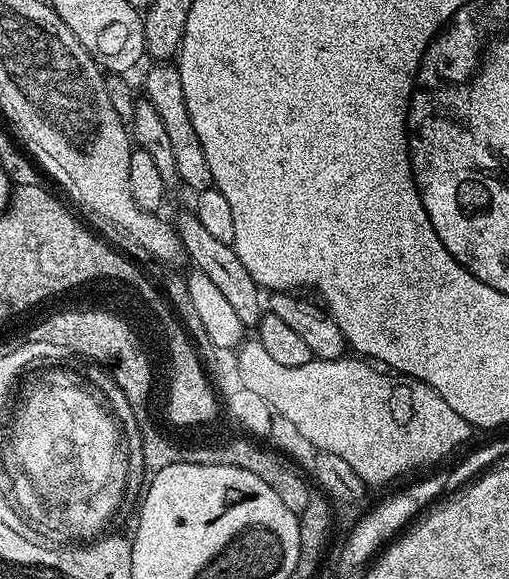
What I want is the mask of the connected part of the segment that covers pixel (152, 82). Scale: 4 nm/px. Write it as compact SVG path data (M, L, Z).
M161 61L153 65L145 75L144 98L151 105L155 105L155 113L159 113L159 121L163 121L163 129L167 129L171 150L175 153L178 180L182 184L185 182L193 193L212 187L213 178L211 165L207 165L207 153L203 153L203 145L199 145L195 125L191 125L191 113L187 113L187 101L183 101L183 81L180 70L169 61Z

